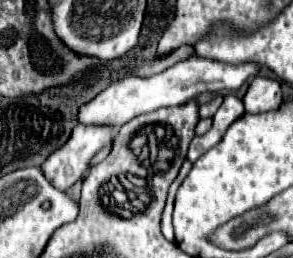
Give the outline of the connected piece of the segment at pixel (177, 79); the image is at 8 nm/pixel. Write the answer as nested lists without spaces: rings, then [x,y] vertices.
[[[195,54],[185,60],[177,62],[175,66],[163,70],[157,76],[151,78],[123,78],[107,86],[105,90],[97,94],[91,102],[83,104],[79,108],[79,122],[83,124],[111,124],[111,126],[123,126],[131,118],[147,112],[155,112],[159,108],[167,106],[179,106],[191,100],[195,94],[201,94],[205,90],[219,92],[219,90],[235,90],[239,84],[243,84],[249,76],[253,76],[257,68],[253,64],[219,64],[215,60],[197,58]]]

